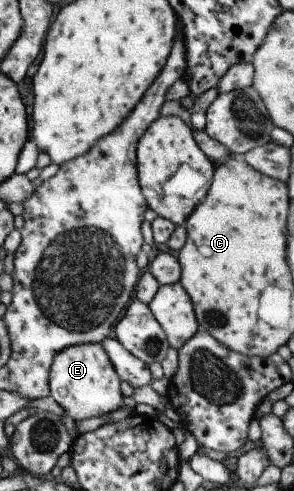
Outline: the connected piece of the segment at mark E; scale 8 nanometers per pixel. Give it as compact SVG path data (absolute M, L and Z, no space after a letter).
M103 343L76 345L56 355L49 385L53 400L64 410L65 416L78 422L116 412L124 404L122 380Z

